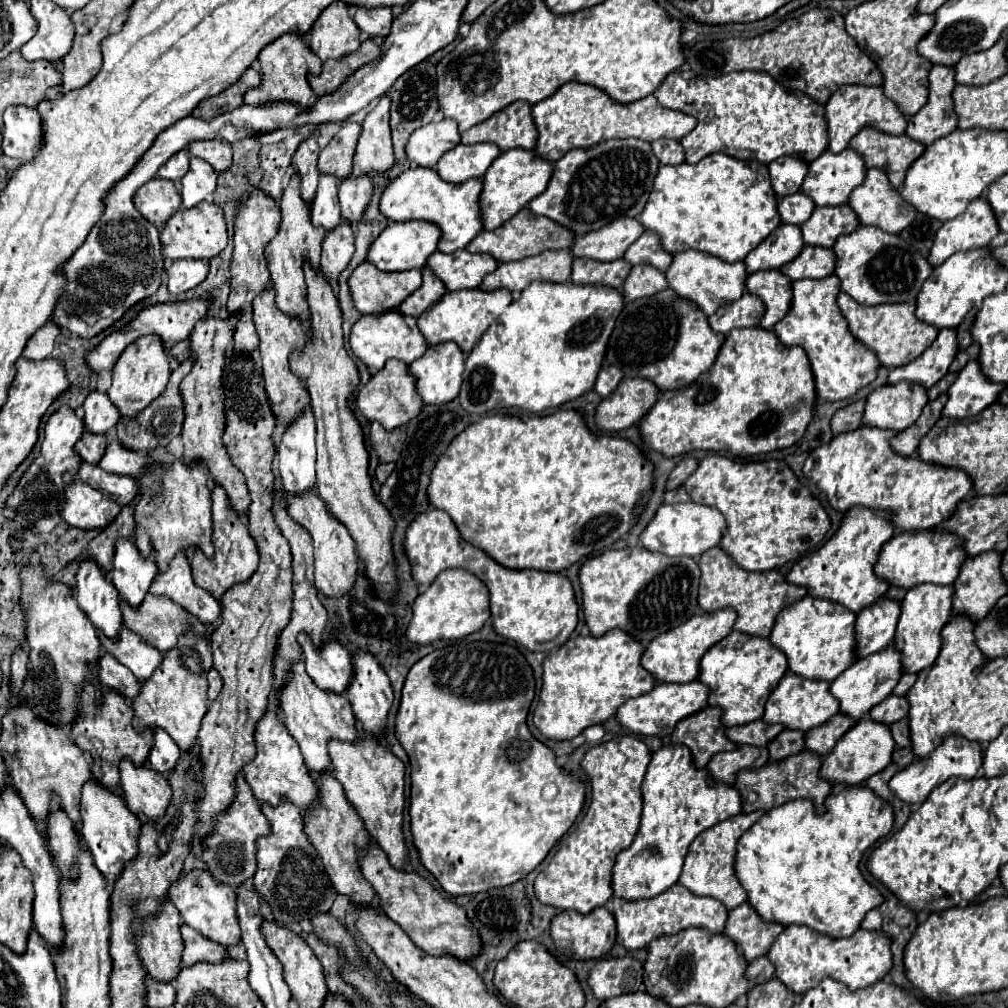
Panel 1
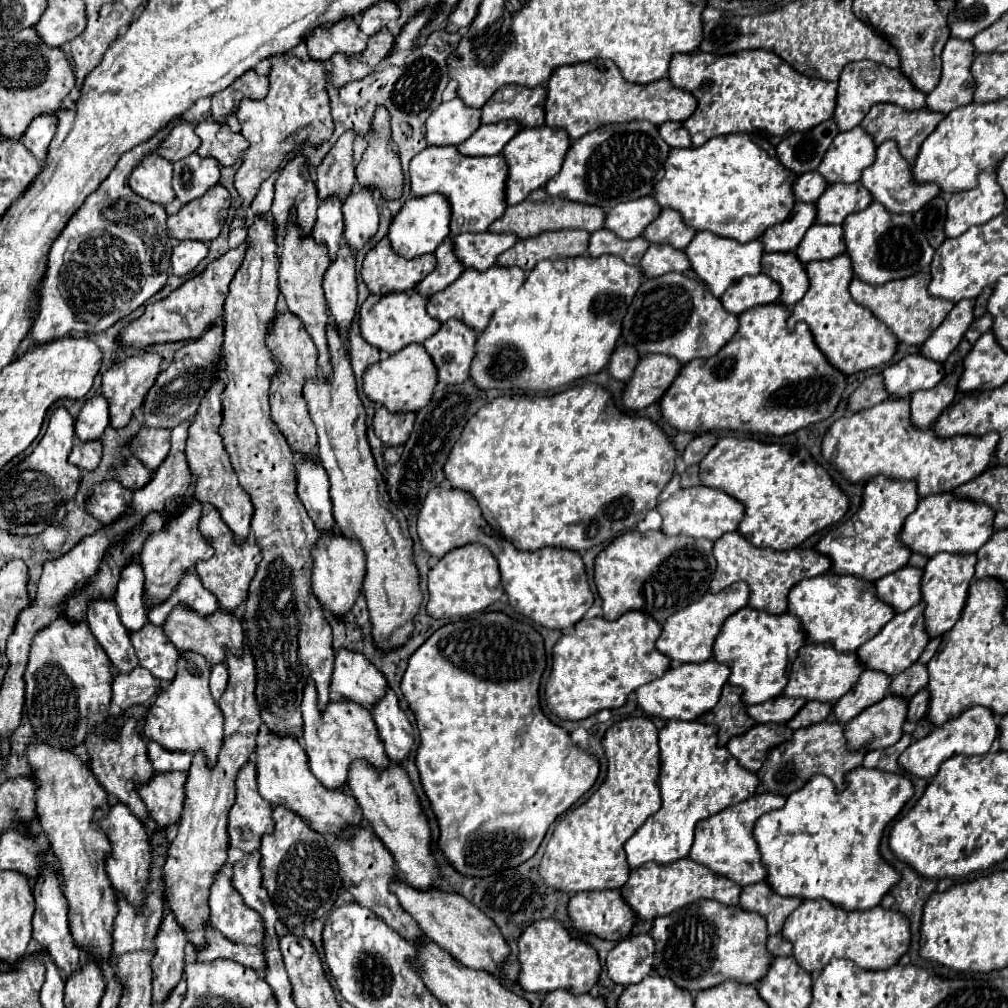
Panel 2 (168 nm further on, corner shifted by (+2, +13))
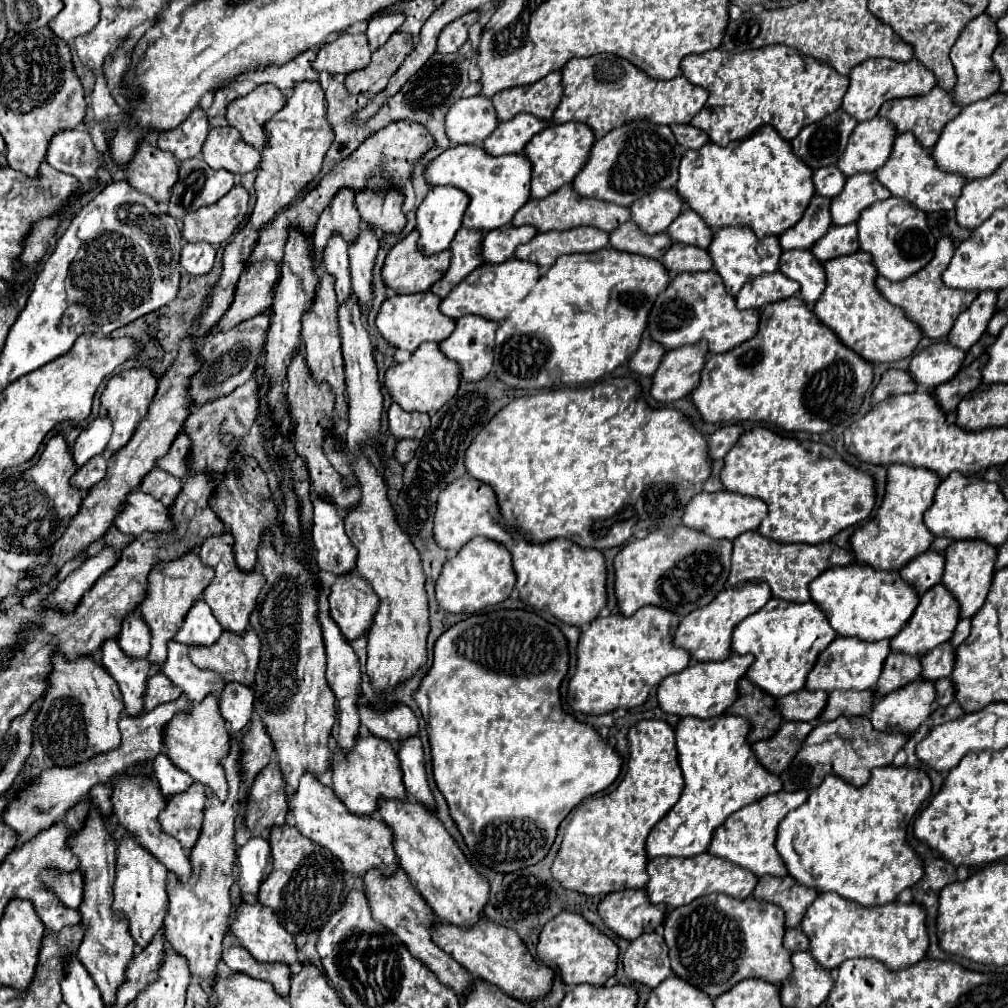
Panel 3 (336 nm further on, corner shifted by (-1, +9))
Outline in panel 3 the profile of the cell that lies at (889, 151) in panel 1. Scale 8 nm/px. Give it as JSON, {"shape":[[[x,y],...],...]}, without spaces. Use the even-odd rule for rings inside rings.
{"shape":[[[936,85],[932,91],[928,91],[928,93],[924,93],[924,95],[886,101],[886,103],[880,107],[880,113],[878,113],[878,115],[890,119],[890,121],[896,125],[898,133],[912,131],[912,133],[916,135],[916,139],[918,139],[924,147],[932,149],[932,147],[936,145],[936,141],[938,141],[938,137],[940,137],[944,125],[946,125],[948,121],[952,121],[952,119],[960,113],[960,109],[962,109],[962,107],[960,107],[958,103],[954,103],[952,91],[944,91],[942,87]]]}

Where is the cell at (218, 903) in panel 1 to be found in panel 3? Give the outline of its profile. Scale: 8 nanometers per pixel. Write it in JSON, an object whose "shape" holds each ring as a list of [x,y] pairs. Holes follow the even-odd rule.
{"shape":[[[242,903],[240,907],[236,907],[230,935],[234,935],[238,939],[238,943],[244,945],[252,953],[252,957],[256,957],[256,961],[260,961],[260,963],[286,963],[286,965],[290,965],[296,961],[294,937],[280,925],[276,913],[260,903],[256,903],[256,905]]]}

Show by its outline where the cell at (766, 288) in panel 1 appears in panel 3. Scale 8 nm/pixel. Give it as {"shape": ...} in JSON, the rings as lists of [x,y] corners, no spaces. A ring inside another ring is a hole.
{"shape":[[[810,249],[784,251],[780,259],[780,271],[800,283],[800,297],[808,307],[812,307],[826,289],[824,267]]]}

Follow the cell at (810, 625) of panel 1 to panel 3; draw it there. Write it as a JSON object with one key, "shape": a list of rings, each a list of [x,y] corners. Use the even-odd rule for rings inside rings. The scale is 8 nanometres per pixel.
{"shape":[[[854,561],[846,567],[832,567],[828,573],[816,577],[816,581],[812,581],[812,601],[822,607],[838,635],[880,641],[900,633],[906,621],[914,615],[920,595],[900,577],[900,571],[878,571],[866,563]]]}

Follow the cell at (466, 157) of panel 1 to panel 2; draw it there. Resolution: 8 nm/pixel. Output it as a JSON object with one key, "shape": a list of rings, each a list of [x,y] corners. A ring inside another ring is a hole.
{"shape":[[[497,123],[497,125],[479,125],[479,129],[463,143],[457,145],[461,155],[481,157],[481,155],[499,155],[507,141],[517,133],[517,125],[513,123]]]}

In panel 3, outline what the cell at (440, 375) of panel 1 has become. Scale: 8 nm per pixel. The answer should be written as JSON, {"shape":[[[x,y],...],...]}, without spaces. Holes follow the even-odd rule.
{"shape":[[[464,315],[456,321],[456,331],[440,343],[442,353],[462,365],[462,377],[466,381],[480,381],[490,373],[496,329],[496,321],[478,315]]]}

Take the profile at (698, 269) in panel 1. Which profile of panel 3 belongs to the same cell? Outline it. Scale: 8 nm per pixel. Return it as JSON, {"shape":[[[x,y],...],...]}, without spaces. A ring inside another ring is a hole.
{"shape":[[[732,227],[732,229],[716,231],[708,251],[710,257],[714,259],[714,269],[722,275],[730,295],[736,295],[744,283],[756,279],[758,275],[778,271],[780,255],[782,255],[778,237],[756,237],[756,233],[752,233],[752,229],[748,227]]]}

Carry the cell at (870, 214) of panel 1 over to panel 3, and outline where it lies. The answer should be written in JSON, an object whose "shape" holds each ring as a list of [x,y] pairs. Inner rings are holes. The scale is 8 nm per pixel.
{"shape":[[[902,133],[896,137],[894,149],[890,159],[876,171],[878,181],[890,189],[894,197],[904,197],[906,201],[914,203],[918,209],[932,213],[932,211],[950,211],[954,209],[958,197],[962,195],[962,187],[966,183],[964,177],[958,173],[946,173],[938,169],[932,159],[932,151],[922,147],[912,133]]]}

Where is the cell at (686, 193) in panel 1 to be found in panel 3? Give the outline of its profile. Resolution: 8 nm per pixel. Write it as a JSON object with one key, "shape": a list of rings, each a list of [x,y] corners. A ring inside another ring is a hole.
{"shape":[[[772,125],[760,127],[746,139],[726,147],[706,143],[698,151],[686,151],[680,161],[678,193],[714,231],[730,225],[752,227],[756,235],[780,235],[796,225],[816,195],[812,169],[792,151]]]}

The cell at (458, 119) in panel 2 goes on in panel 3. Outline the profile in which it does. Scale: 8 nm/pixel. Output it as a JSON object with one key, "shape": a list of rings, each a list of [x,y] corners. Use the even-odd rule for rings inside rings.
{"shape":[[[482,95],[460,99],[446,115],[446,135],[452,145],[482,145],[484,139],[498,127],[496,109],[492,99]]]}

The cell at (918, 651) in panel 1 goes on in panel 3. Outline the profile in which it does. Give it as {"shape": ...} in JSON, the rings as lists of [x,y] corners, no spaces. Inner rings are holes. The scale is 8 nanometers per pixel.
{"shape":[[[968,539],[968,541],[954,541],[946,549],[946,571],[942,577],[942,583],[954,593],[954,597],[960,601],[960,615],[972,617],[986,601],[988,589],[994,579],[994,563],[998,557],[998,547],[990,545],[982,539]]]}

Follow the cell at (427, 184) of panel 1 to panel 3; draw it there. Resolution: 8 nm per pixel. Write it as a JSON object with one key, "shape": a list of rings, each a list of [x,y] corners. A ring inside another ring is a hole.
{"shape":[[[456,145],[434,159],[426,171],[426,179],[432,185],[454,185],[468,193],[470,205],[464,213],[462,227],[492,231],[510,225],[516,211],[530,199],[532,163],[526,155],[488,155],[478,145]]]}

